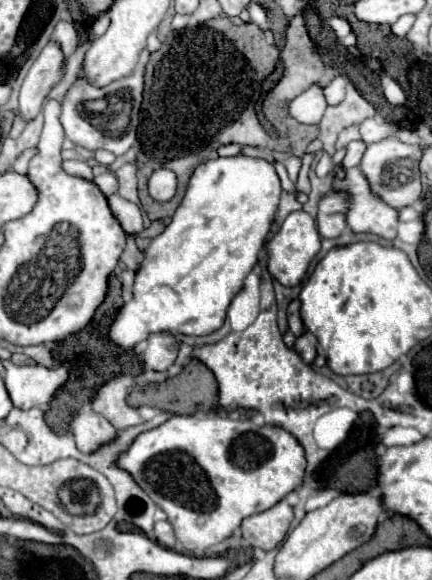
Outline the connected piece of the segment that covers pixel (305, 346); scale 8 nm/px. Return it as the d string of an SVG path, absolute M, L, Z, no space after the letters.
M305 332L303 336L299 336L293 348L295 348L295 352L299 352L299 356L305 364L311 364L317 356L317 340L315 340L315 336L311 336L311 332Z

